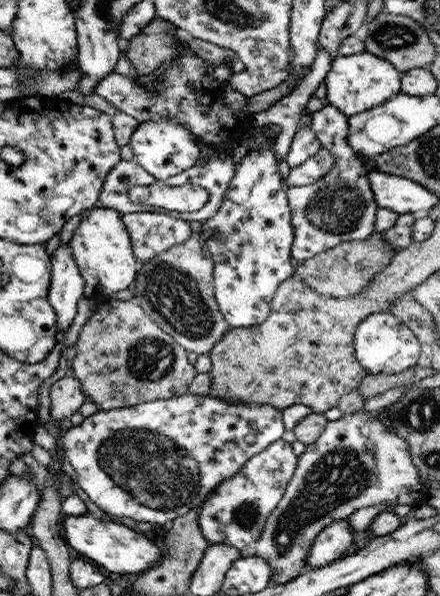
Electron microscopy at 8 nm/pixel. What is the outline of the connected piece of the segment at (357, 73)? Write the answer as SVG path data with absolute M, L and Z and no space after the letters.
M364 51L348 57L333 59L330 72L325 77L326 103L350 117L372 109L401 92L401 74L388 61Z

